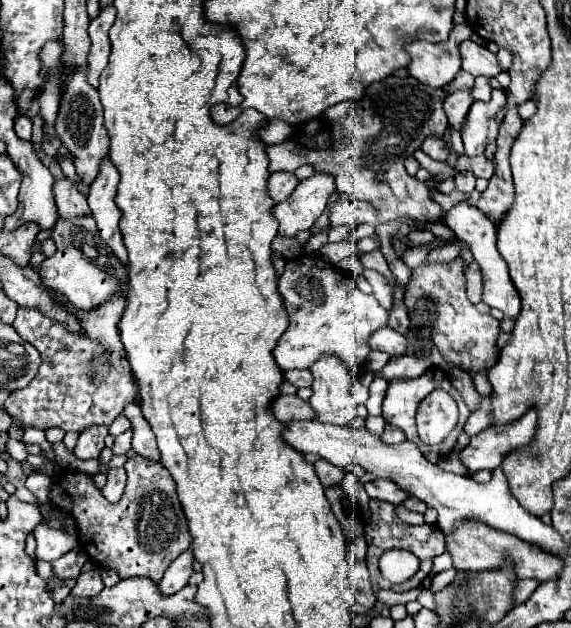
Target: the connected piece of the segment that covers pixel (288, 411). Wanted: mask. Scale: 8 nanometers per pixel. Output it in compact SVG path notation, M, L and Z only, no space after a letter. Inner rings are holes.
M280 395L280 397L276 397L274 403L272 403L272 411L274 411L276 419L280 419L282 423L314 419L316 417L316 413L310 407L310 403L302 401L296 395Z

